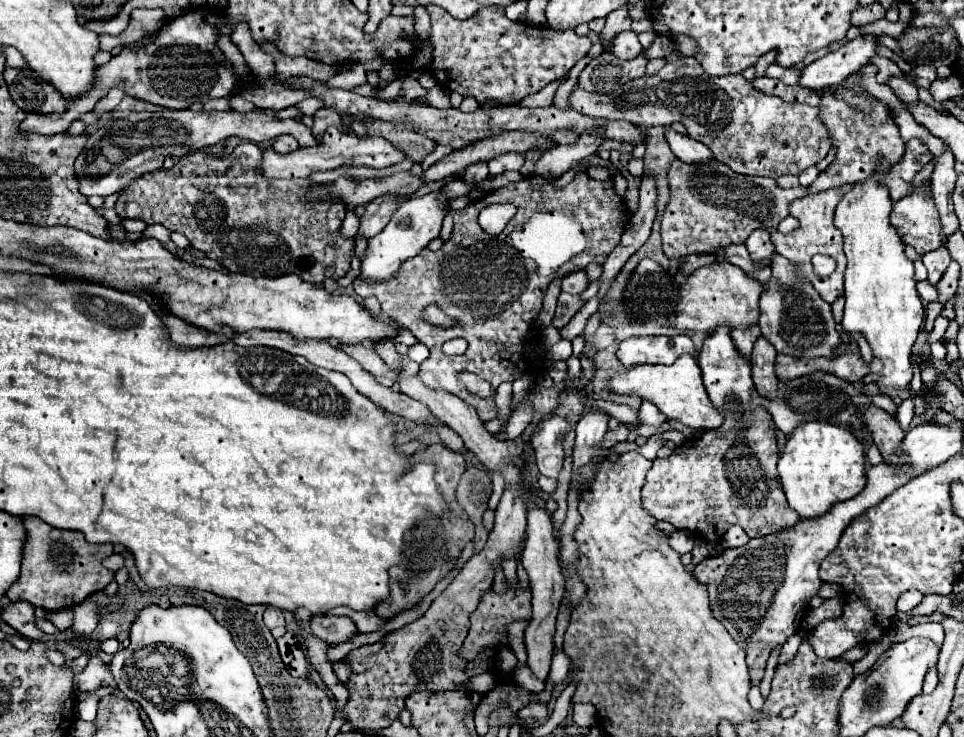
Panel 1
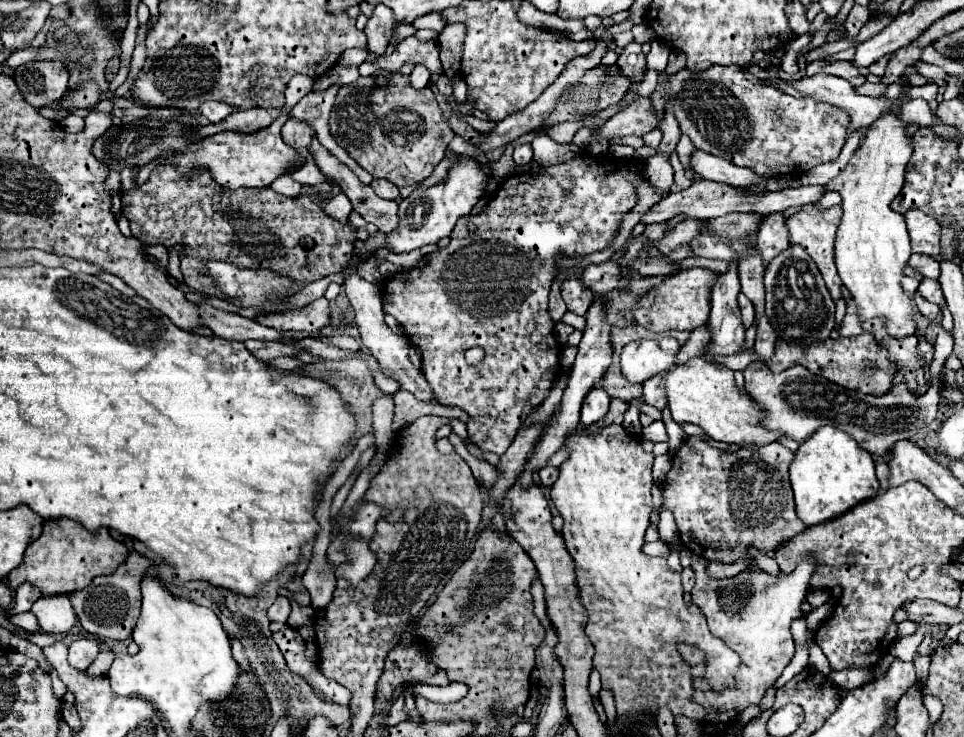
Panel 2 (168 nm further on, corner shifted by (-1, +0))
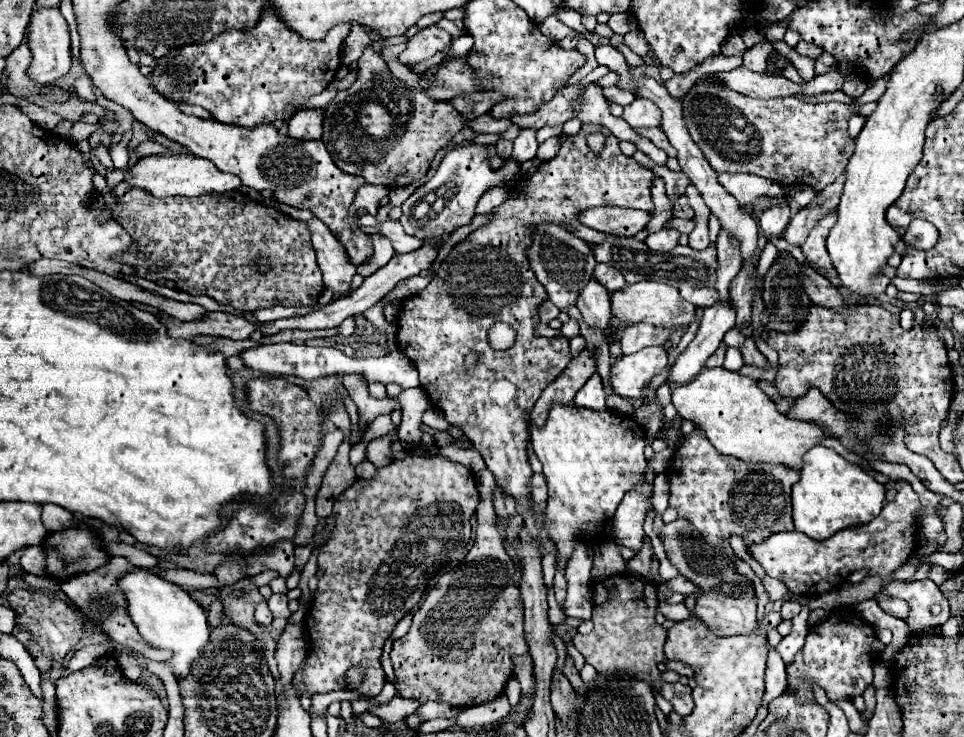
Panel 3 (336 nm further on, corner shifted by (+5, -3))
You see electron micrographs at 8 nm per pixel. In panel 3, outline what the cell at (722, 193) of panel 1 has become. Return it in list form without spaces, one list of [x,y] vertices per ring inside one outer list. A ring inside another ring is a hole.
[[[662,229],[662,231],[656,231],[656,233],[650,233],[646,243],[652,251],[662,251],[662,253],[668,253],[672,251],[676,245],[678,245],[678,231],[676,229]]]

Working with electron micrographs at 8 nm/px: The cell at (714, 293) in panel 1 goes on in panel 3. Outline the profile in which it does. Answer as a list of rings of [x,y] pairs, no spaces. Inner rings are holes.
[[[640,281],[636,285],[626,285],[620,291],[614,291],[610,295],[610,303],[612,303],[612,315],[630,325],[630,323],[652,323],[656,327],[682,327],[682,325],[690,325],[694,321],[694,307],[692,303],[684,301],[680,297],[680,293],[676,291],[676,287],[666,285],[666,283],[658,283],[658,281]]]

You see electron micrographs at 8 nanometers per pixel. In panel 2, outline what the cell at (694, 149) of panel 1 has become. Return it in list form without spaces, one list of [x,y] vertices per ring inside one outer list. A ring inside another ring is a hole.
[[[694,148],[692,156],[690,156],[690,164],[694,174],[706,178],[706,180],[714,180],[714,182],[724,182],[730,184],[734,188],[746,186],[746,184],[758,184],[764,178],[756,176],[750,168],[742,168],[742,166],[734,166],[728,160],[702,152],[698,148]]]

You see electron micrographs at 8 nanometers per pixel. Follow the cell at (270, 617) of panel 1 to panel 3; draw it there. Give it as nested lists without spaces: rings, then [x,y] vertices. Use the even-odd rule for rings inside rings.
[[[272,595],[268,599],[268,605],[270,605],[270,611],[274,617],[290,617],[290,609],[288,609],[288,597],[286,595]]]

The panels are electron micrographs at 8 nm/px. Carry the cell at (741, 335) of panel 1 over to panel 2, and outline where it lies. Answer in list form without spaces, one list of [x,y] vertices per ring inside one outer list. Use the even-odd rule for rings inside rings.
[[[738,296],[738,304],[742,310],[742,324],[744,328],[750,328],[754,322],[754,304],[746,296]]]

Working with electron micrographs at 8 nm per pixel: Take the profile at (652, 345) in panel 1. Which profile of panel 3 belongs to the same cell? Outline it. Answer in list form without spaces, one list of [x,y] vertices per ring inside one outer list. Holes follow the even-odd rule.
[[[644,347],[638,353],[616,359],[610,369],[610,387],[624,399],[640,399],[642,389],[658,375],[668,363],[664,347]]]

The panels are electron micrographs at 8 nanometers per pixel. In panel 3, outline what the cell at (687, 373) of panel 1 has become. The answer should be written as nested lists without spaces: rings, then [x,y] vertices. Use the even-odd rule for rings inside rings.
[[[704,369],[694,381],[672,391],[672,405],[682,419],[690,419],[706,431],[710,443],[724,455],[732,455],[750,463],[772,463],[790,469],[802,469],[802,457],[814,445],[820,445],[824,431],[816,423],[786,419],[776,411],[774,401],[758,387],[758,383],[740,373]]]

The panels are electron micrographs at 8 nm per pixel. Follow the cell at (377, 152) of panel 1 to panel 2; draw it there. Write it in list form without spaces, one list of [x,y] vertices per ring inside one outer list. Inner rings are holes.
[[[296,74],[288,82],[286,104],[282,108],[282,114],[268,128],[246,136],[242,136],[240,132],[218,132],[214,136],[208,136],[198,148],[190,148],[190,152],[178,152],[178,156],[168,156],[168,164],[176,166],[182,174],[192,174],[192,172],[198,172],[200,168],[206,168],[210,170],[210,174],[218,184],[232,190],[242,186],[248,186],[248,188],[270,186],[276,178],[296,170],[304,162],[304,156],[300,156],[296,150],[292,150],[282,142],[281,128],[288,120],[294,104],[312,90],[312,82],[314,80],[304,74]]]

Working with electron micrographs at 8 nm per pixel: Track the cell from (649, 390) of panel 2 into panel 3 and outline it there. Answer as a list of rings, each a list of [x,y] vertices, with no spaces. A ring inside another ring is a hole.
[[[718,301],[716,305],[704,309],[704,317],[694,341],[686,347],[686,351],[676,359],[666,383],[688,383],[692,381],[704,367],[706,359],[718,349],[722,337],[728,329],[736,325],[736,307],[732,301]]]

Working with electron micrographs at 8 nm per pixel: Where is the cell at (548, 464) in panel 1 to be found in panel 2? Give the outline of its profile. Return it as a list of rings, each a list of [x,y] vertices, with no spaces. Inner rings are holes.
[[[544,466],[544,468],[538,472],[538,476],[540,476],[540,482],[542,482],[544,486],[552,486],[552,484],[556,482],[556,478],[558,478],[558,468],[556,468],[556,466]]]

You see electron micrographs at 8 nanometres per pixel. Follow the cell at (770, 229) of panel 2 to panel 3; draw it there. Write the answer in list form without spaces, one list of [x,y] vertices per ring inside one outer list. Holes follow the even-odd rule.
[[[784,199],[784,201],[768,207],[760,215],[760,231],[770,239],[780,237],[788,225],[788,221],[790,221],[790,205],[788,205],[788,199]]]

